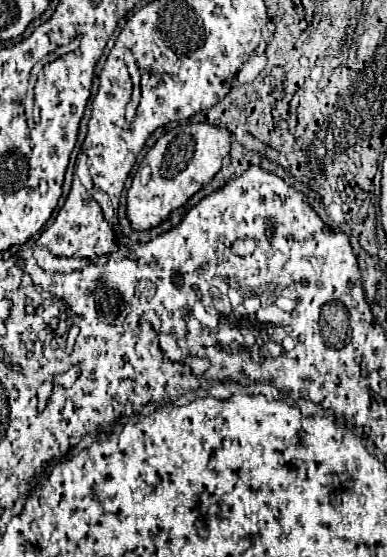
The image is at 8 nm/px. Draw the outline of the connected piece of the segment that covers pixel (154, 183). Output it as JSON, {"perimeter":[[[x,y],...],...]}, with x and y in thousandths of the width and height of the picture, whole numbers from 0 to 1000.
{"perimeter":[[[540,219],[478,223],[421,241],[359,294],[359,309],[328,345],[328,391],[354,417],[390,413],[426,399],[437,384],[483,366],[571,305],[576,284],[592,276],[592,237]]]}

